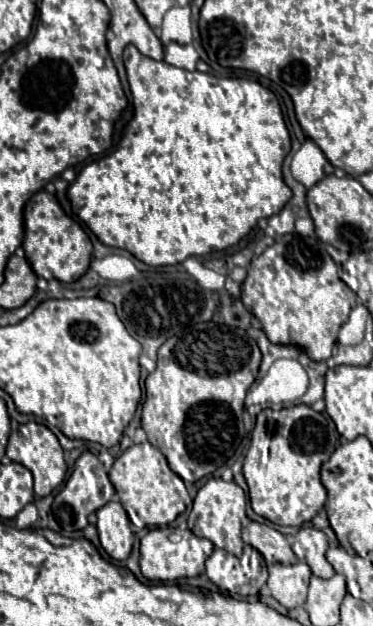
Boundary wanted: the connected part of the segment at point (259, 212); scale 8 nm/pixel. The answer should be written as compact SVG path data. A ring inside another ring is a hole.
M133 45L123 53L135 115L117 149L81 169L69 187L73 211L103 245L119 247L147 265L177 265L191 255L223 251L239 243L263 217L279 213L291 199L281 165L291 151L289 131L273 91L257 81L185 71L141 55Z

